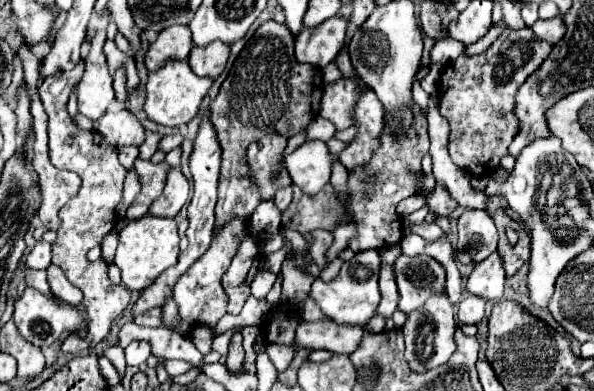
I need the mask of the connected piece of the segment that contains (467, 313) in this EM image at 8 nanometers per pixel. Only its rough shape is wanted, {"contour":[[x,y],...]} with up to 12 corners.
{"contour":[[466,296],[458,304],[462,324],[480,324],[486,300]]}

